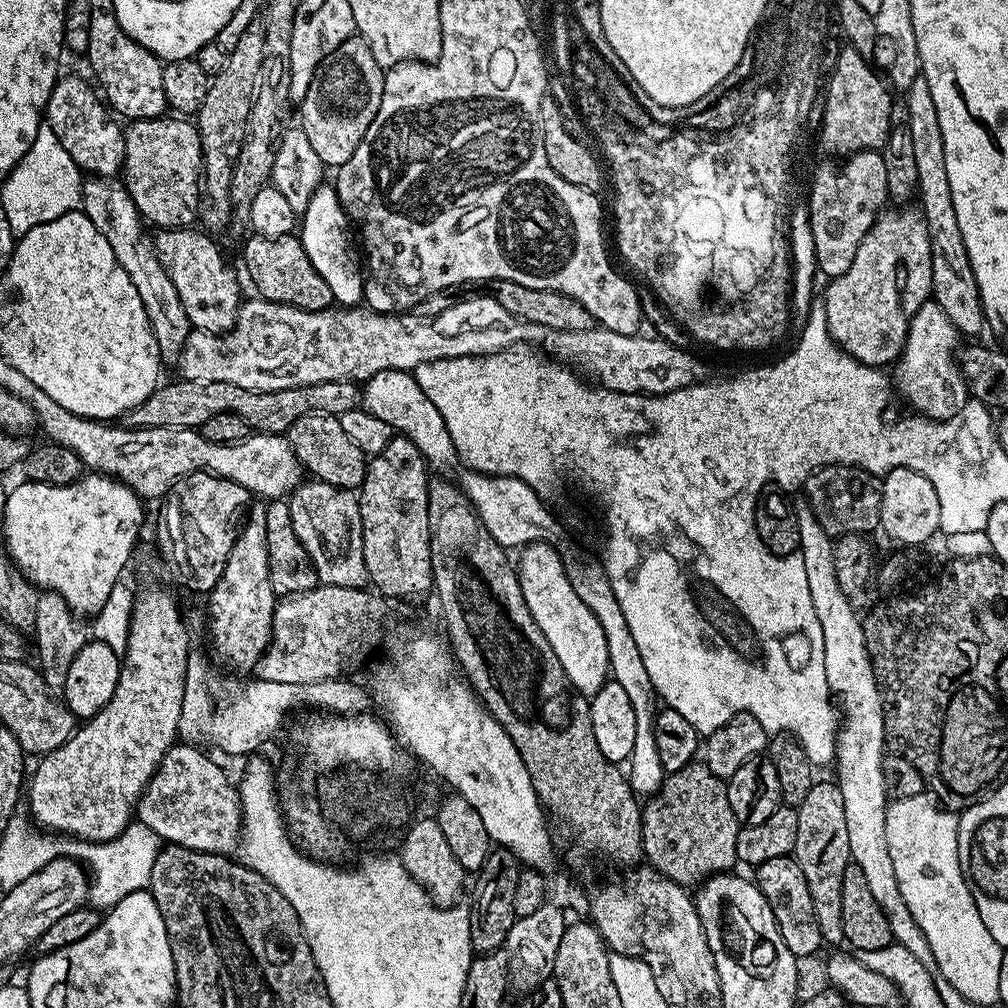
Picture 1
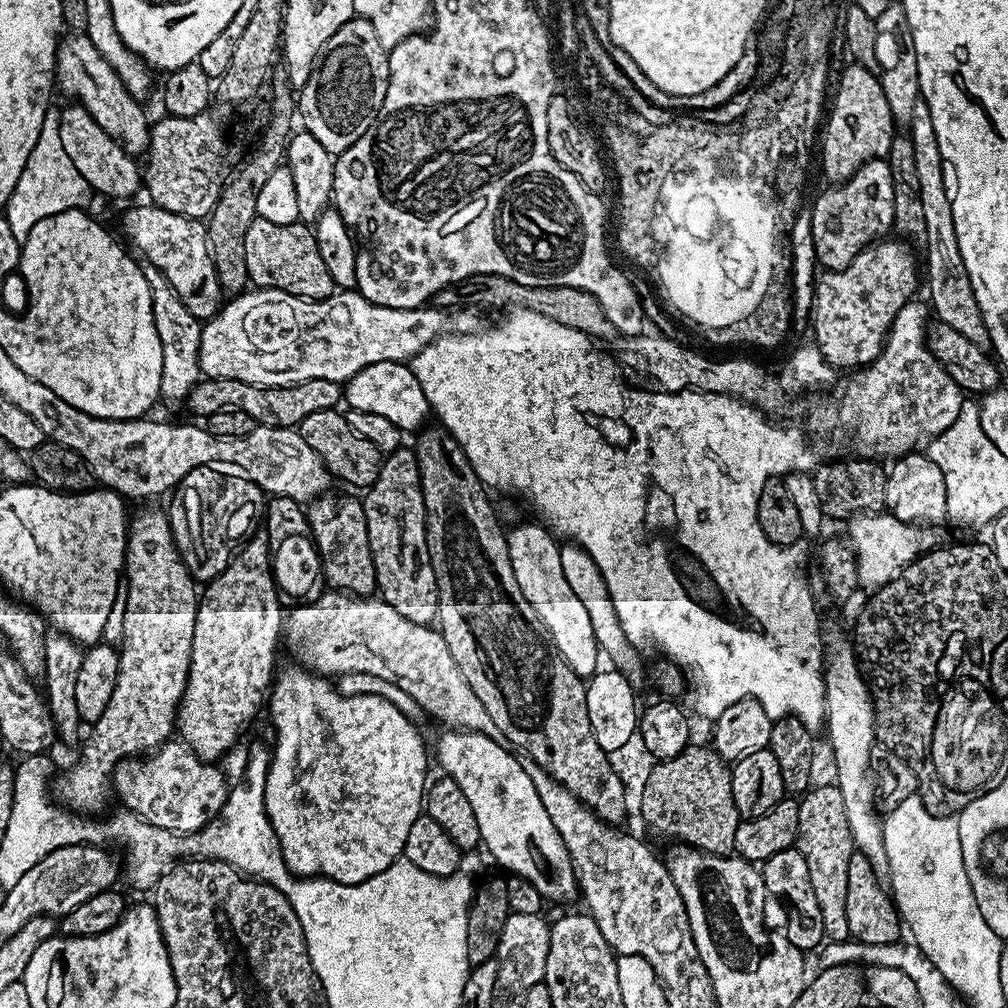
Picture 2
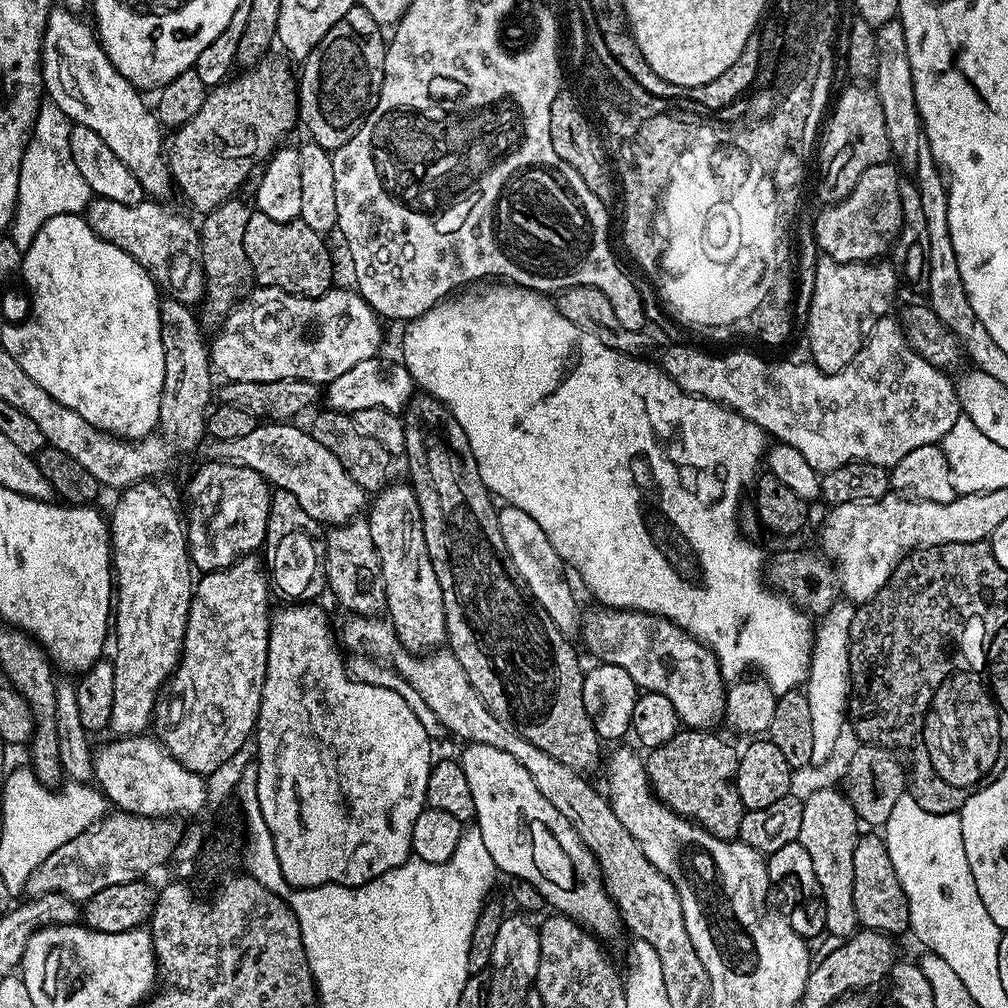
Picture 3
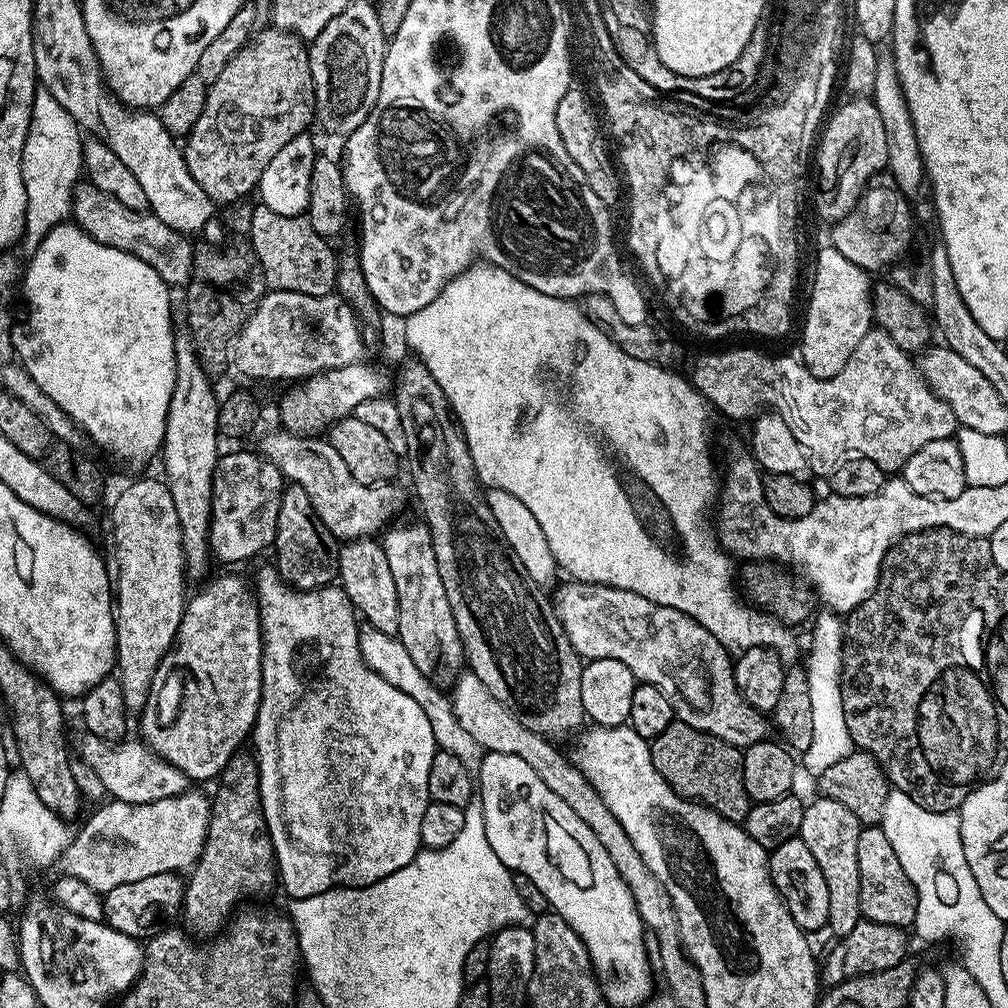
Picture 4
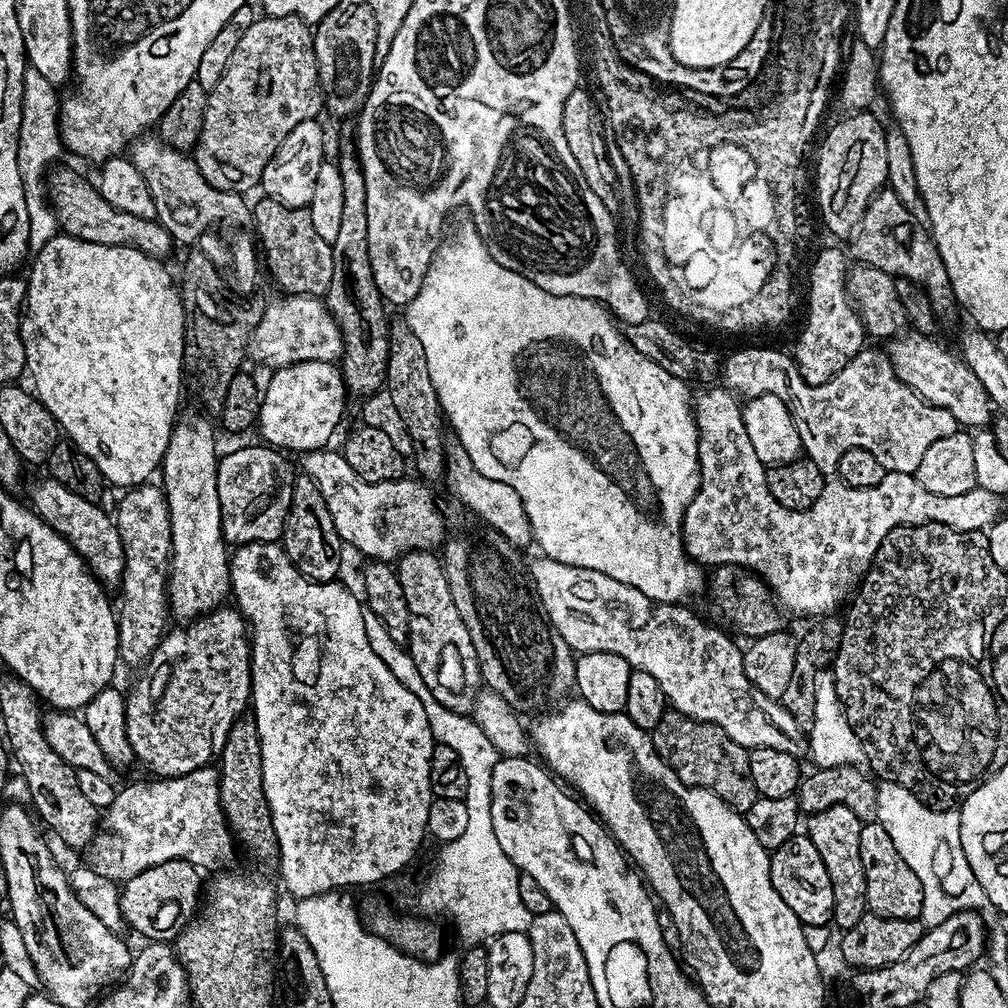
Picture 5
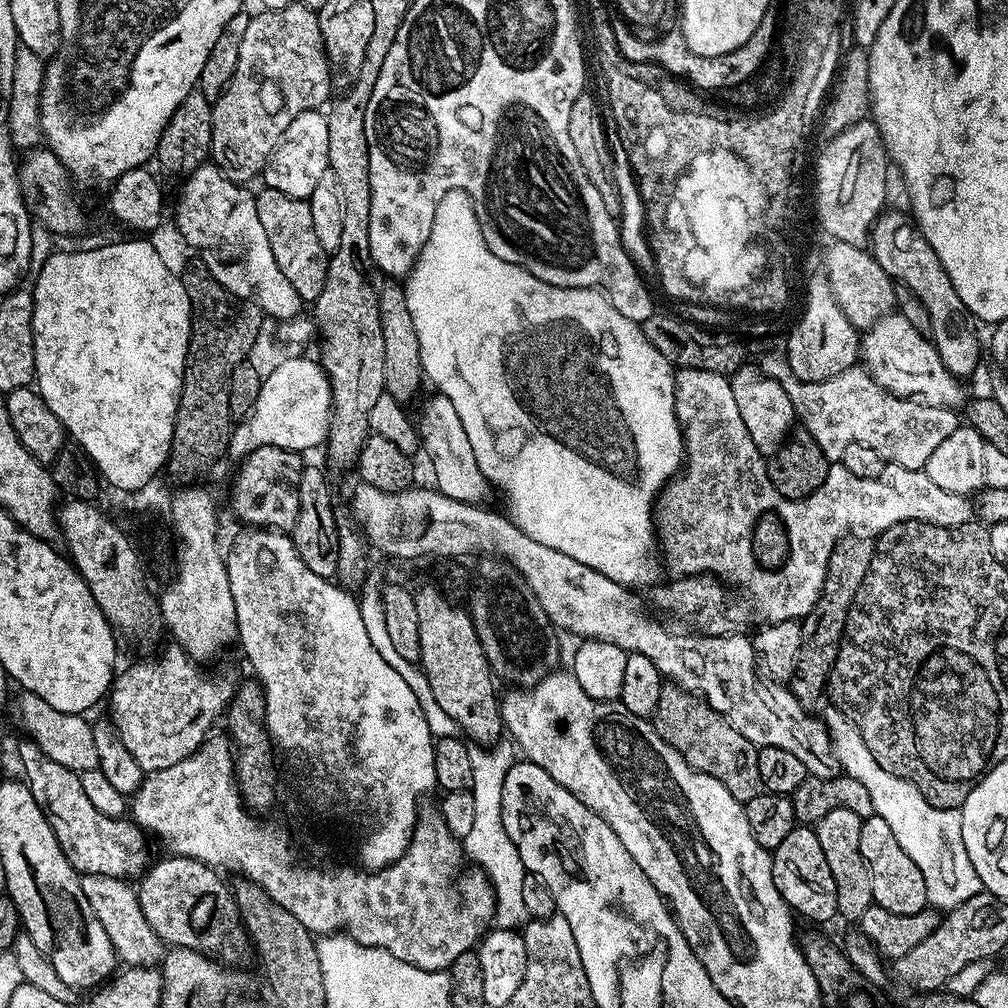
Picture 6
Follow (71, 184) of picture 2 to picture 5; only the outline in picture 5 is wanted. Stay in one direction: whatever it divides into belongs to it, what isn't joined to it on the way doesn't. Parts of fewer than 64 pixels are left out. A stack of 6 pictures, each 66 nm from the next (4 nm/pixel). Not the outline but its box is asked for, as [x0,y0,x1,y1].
[18,66,65,254]

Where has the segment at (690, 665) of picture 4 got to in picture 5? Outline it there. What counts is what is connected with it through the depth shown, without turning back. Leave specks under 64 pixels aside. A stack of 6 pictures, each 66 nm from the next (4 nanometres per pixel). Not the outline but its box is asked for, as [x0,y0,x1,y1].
[529,555,808,757]

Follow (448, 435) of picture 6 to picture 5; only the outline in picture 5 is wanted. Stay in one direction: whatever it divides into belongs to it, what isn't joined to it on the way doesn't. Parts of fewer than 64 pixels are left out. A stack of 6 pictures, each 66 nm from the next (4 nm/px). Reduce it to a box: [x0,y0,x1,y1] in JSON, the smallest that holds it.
[443,442,533,550]

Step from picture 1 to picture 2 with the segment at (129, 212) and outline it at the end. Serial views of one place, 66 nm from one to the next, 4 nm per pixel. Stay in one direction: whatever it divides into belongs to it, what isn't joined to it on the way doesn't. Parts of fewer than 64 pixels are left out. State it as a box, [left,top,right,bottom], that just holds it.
[144,266,202,401]

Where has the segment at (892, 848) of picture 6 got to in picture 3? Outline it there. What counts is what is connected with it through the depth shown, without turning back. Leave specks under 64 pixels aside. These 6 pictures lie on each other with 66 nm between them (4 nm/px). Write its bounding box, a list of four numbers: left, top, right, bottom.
[854,835,909,938]

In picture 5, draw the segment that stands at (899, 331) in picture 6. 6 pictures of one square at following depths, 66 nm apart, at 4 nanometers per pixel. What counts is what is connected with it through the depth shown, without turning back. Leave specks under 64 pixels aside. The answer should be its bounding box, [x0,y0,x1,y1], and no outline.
[886,330,994,430]

